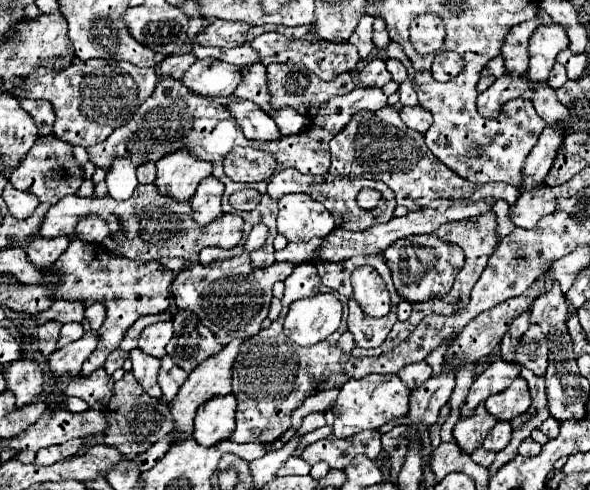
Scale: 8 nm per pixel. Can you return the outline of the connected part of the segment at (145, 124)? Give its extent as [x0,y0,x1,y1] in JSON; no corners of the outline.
[88,77,198,171]

